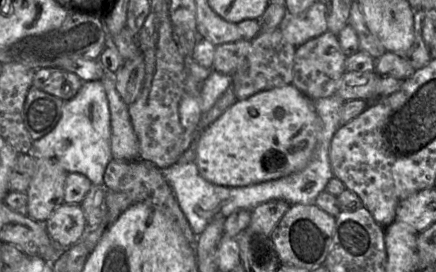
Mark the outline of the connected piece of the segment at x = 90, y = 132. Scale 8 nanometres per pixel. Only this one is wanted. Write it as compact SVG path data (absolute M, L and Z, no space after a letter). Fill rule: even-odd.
M101 81L84 82L72 99L65 101L62 115L54 129L33 142L32 155L56 159L67 173L79 173L91 180L93 185L104 186L105 170L113 159L111 149L111 114L106 90Z

